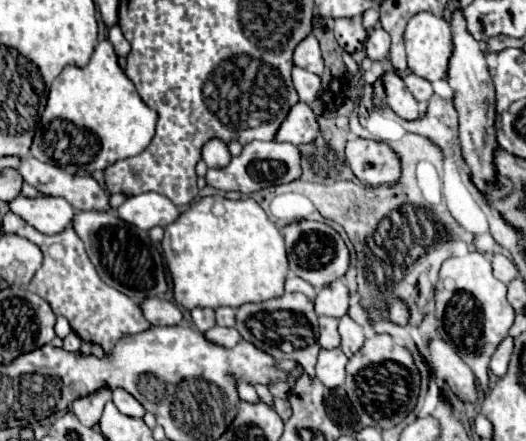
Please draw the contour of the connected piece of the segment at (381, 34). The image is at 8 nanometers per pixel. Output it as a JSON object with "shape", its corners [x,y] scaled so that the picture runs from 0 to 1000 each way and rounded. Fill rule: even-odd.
{"shape":[[[711,63],[711,73],[696,91],[696,122],[711,141],[726,141],[741,122],[741,77],[730,63]]]}

